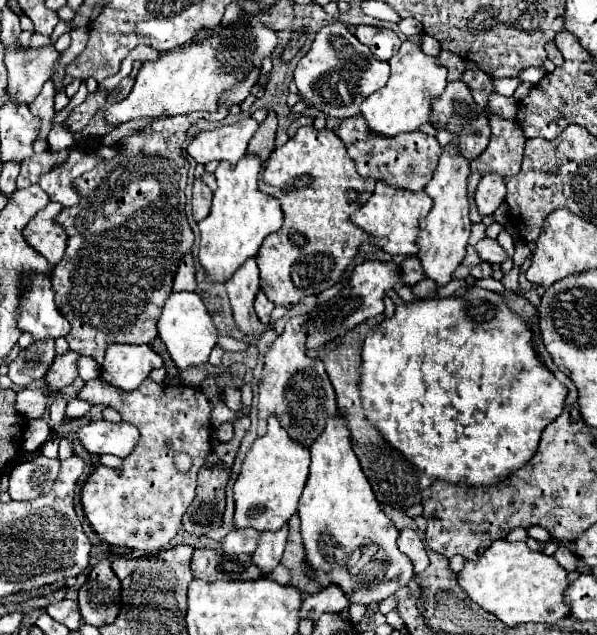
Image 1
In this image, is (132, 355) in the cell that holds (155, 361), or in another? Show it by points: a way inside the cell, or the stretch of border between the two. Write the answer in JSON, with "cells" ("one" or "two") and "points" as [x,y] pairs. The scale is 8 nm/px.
{"cells":"one","points":[[155,360]]}

